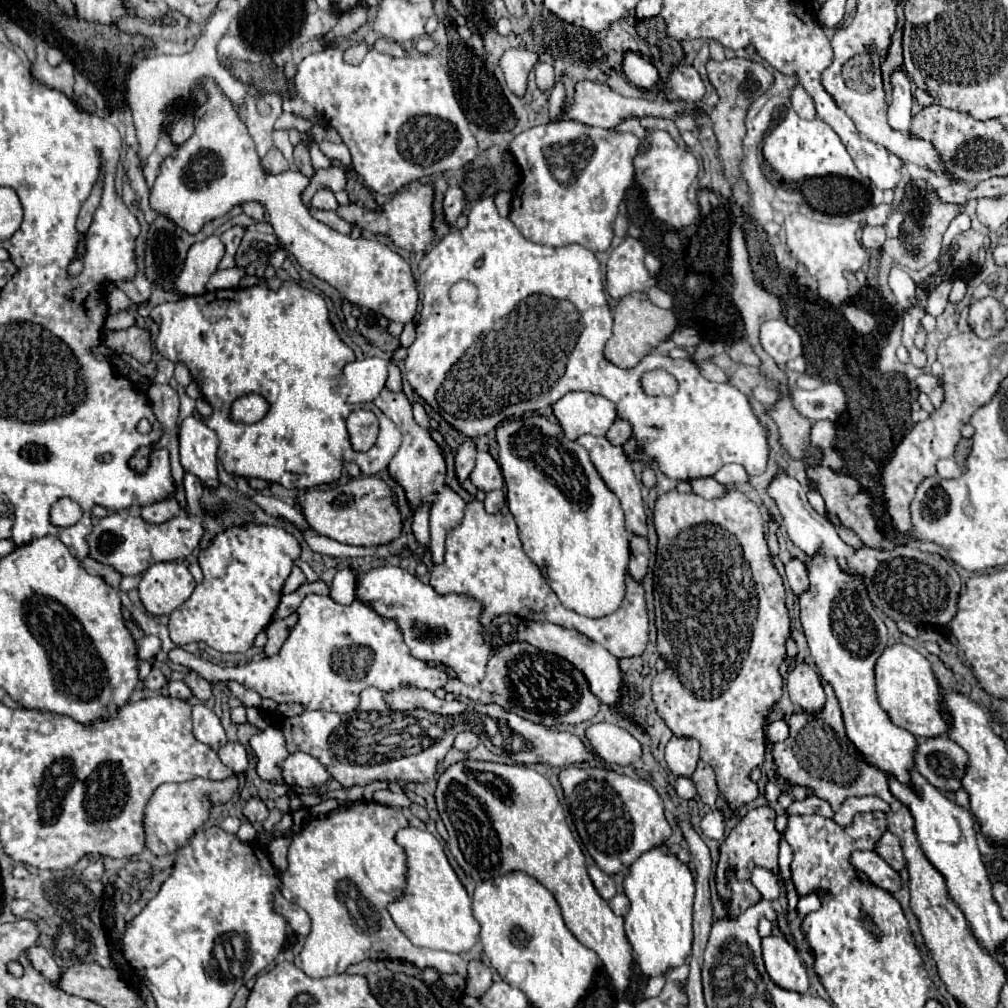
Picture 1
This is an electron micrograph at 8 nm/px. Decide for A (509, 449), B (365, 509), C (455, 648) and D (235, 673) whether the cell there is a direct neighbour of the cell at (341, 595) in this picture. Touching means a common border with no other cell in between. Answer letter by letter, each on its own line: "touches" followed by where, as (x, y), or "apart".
A: apart
B: apart
C: touches (355, 586)
D: touches (340, 603)

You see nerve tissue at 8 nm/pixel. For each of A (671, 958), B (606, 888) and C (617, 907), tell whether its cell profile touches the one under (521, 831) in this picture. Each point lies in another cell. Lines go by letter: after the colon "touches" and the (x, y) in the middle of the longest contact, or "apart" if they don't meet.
A: touches (629, 942)
B: touches (593, 885)
C: touches (613, 911)

